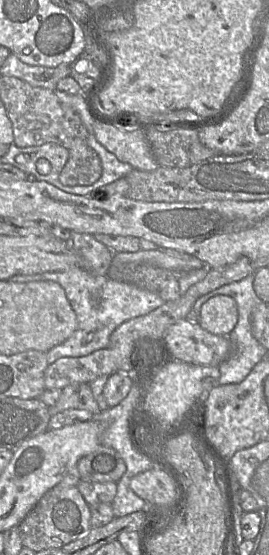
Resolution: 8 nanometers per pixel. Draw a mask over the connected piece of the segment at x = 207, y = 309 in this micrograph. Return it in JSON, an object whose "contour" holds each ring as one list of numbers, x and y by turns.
{"contour":[[216,295,201,308,199,324,208,332,228,336,238,322,238,305,228,295]]}

